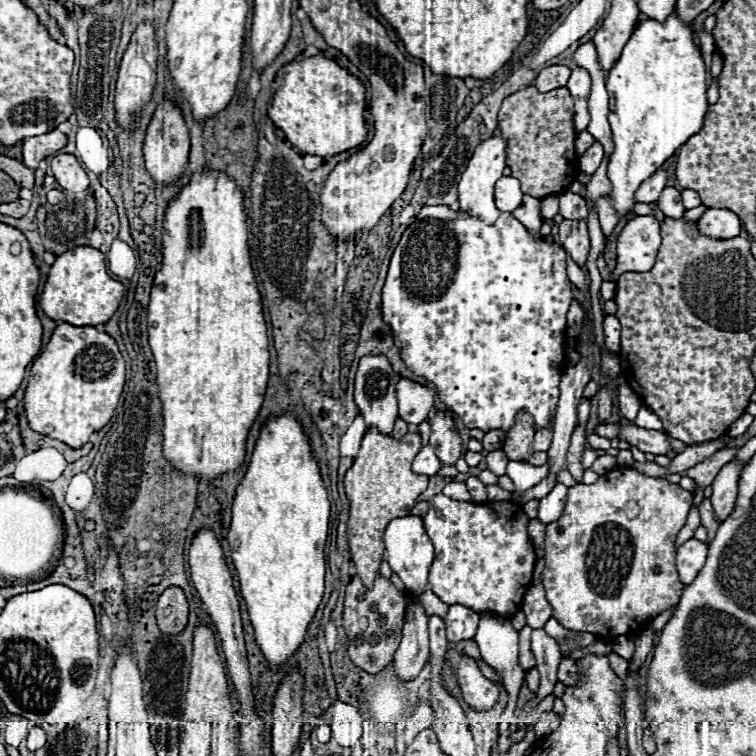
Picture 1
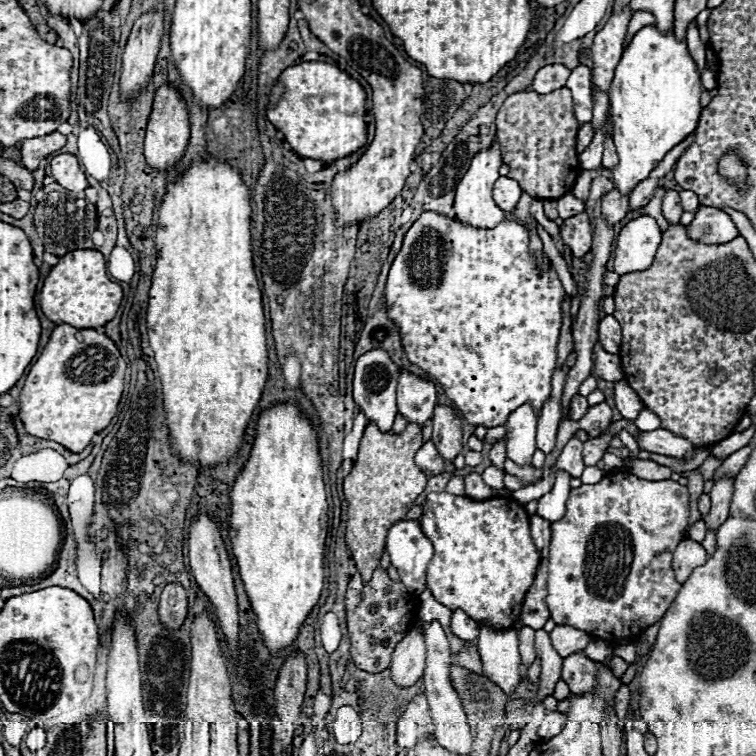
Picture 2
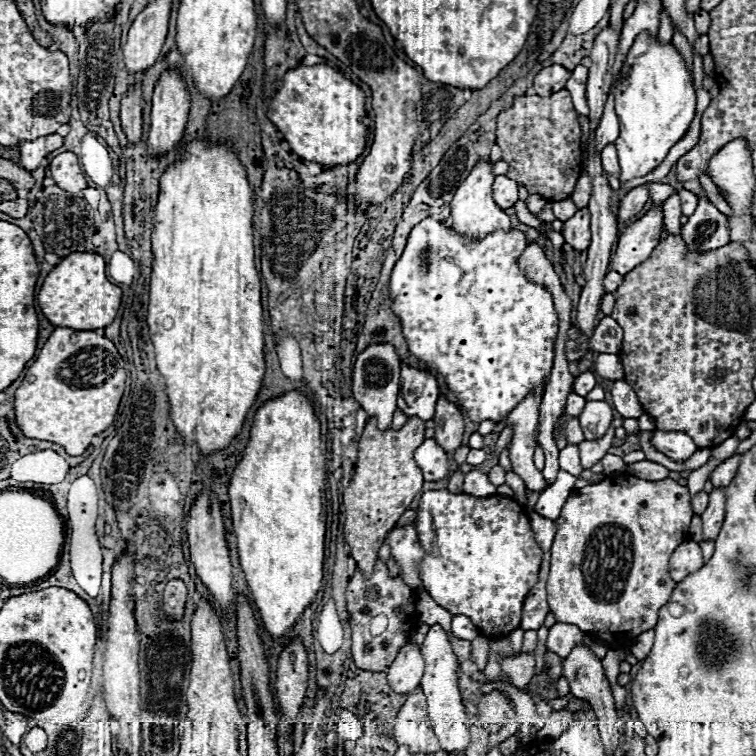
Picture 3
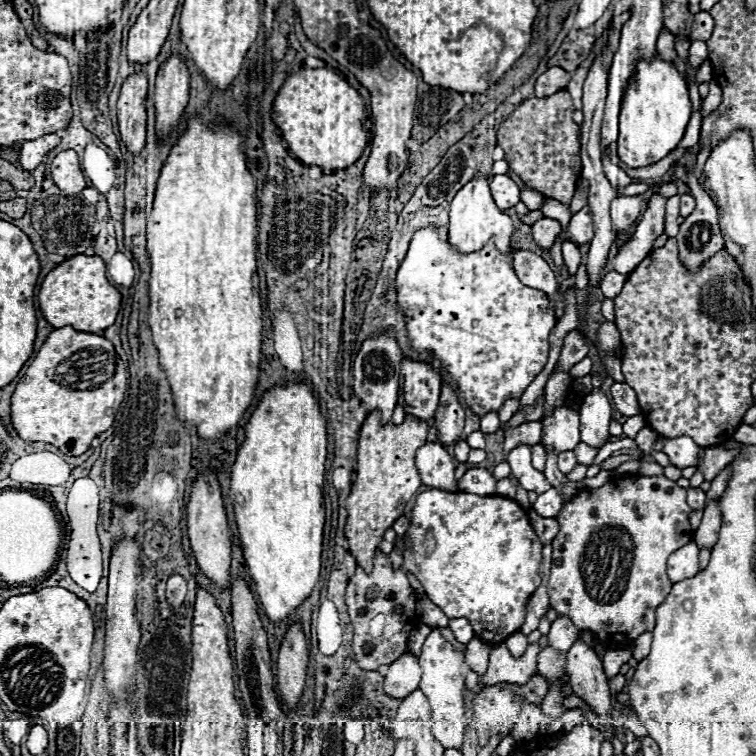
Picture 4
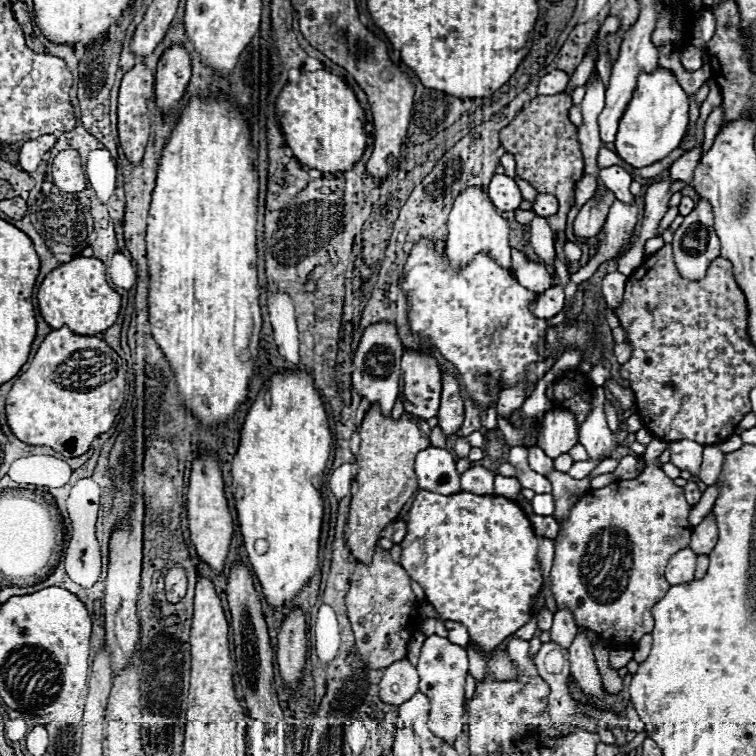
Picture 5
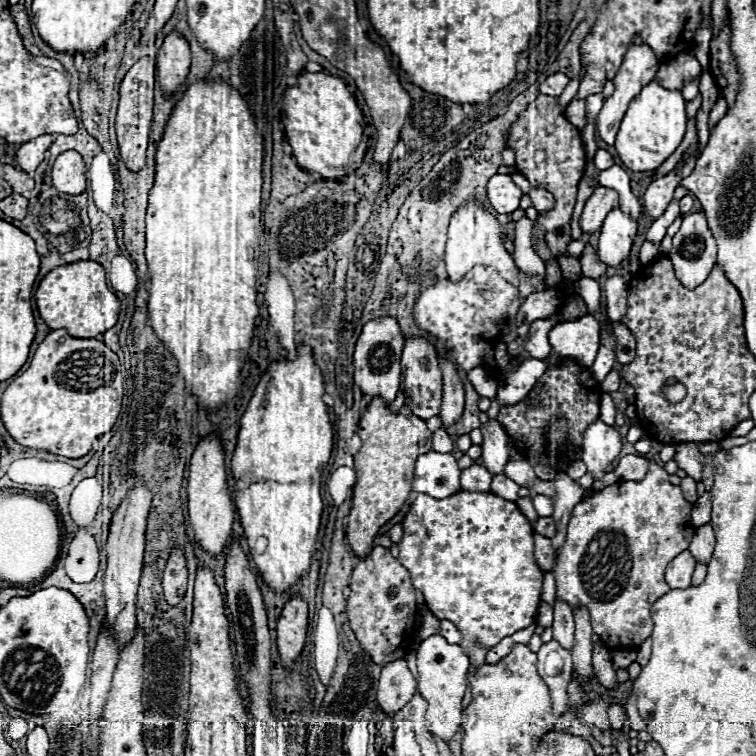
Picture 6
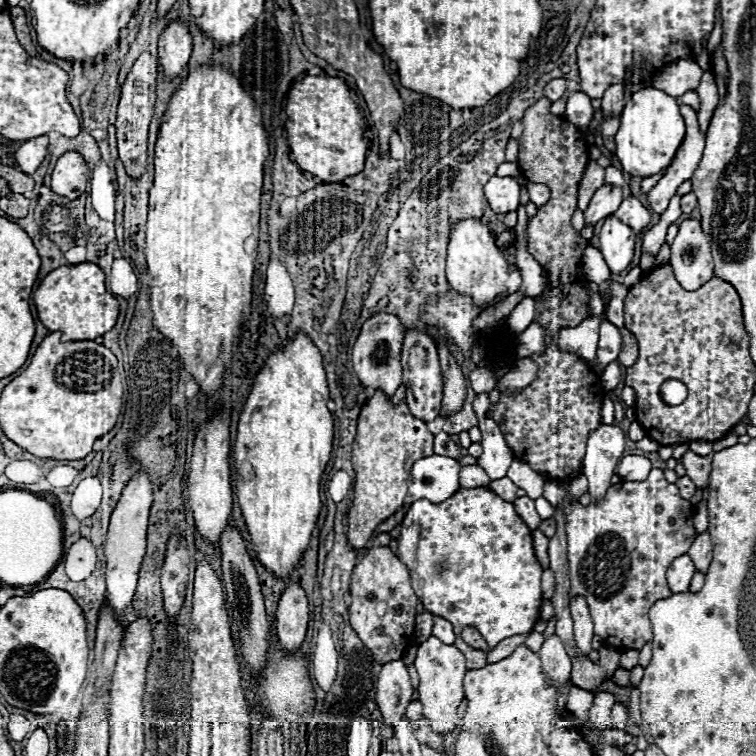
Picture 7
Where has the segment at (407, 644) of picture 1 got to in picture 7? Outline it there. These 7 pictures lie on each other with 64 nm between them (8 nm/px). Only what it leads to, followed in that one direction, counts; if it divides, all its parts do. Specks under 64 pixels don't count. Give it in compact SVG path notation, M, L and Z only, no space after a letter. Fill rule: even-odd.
M392 660L382 666L382 672L378 676L376 684L376 704L382 710L386 722L396 724L398 712L406 708L412 702L412 684L408 676L408 668L402 660ZM400 704L400 708L398 708Z

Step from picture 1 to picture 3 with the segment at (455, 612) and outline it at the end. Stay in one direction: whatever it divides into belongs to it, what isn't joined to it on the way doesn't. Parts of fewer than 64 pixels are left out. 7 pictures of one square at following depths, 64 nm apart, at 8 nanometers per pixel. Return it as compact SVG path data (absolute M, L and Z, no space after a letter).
M454 616L452 618L452 634L460 640L474 640L476 636L480 636L478 628L466 616Z

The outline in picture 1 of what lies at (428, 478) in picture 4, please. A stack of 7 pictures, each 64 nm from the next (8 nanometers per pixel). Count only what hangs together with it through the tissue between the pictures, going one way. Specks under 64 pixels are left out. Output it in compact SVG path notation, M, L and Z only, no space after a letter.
M428 444L428 446L422 446L422 450L418 452L418 456L414 458L414 464L412 464L412 470L416 474L426 474L426 476L434 476L438 474L438 470L442 468L438 456L434 454L434 448Z

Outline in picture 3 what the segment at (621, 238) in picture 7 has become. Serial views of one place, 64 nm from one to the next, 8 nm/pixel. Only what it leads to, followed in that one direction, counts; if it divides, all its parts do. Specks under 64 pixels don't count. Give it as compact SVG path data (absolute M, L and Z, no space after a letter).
M638 186L634 190L630 190L626 196L622 196L620 204L618 204L618 222L626 222L626 220L632 220L646 204L648 200L648 190L646 186Z

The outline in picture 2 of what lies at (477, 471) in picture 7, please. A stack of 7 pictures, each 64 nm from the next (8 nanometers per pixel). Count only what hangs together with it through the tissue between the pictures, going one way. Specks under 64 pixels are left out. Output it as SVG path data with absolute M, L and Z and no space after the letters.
M468 474L466 476L466 494L474 500L488 500L492 496L492 488L482 482L480 474Z

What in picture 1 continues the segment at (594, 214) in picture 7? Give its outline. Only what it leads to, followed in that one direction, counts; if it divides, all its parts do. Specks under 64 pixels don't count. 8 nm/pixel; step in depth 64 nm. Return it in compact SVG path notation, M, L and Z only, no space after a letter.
M564 220L560 224L560 242L564 250L574 258L574 262L582 266L590 250L586 220Z

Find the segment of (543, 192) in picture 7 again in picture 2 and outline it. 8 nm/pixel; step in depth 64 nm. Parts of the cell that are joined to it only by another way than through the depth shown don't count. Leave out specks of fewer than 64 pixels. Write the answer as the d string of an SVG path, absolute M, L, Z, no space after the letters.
M572 192L566 194L566 196L562 196L562 198L558 198L558 214L560 214L562 220L576 216L578 212L584 212L584 210L586 210L584 202L578 200L578 198L574 198Z

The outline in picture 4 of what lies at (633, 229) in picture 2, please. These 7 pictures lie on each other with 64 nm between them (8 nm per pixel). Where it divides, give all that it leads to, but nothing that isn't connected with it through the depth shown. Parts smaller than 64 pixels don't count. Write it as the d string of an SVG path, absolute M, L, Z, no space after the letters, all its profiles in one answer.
M652 192L640 224L634 228L634 234L614 258L616 272L628 276L638 266L638 262L642 262L646 254L650 254L652 242L664 232L664 216L666 216L666 198L660 196L658 192Z

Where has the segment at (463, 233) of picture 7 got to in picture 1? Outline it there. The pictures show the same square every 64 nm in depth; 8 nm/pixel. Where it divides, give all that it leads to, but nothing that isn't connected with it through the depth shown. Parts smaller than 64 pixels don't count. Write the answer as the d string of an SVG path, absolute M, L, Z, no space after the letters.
M500 130L494 132L492 138L484 140L474 156L470 158L466 172L462 174L462 180L458 184L458 202L460 210L468 212L472 218L482 218L482 222L496 222L500 216L500 210L494 206L494 182L502 176L502 170L506 168L506 142L500 136Z

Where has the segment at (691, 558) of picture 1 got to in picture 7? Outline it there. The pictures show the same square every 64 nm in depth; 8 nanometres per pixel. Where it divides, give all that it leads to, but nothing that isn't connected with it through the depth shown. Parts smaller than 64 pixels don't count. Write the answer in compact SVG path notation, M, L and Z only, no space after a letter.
M688 554L678 556L678 558L672 562L672 566L668 568L668 574L666 574L670 590L672 590L674 594L688 592L688 586L690 586L690 580L692 580L694 572L696 572L696 568L694 568L690 556L688 556Z

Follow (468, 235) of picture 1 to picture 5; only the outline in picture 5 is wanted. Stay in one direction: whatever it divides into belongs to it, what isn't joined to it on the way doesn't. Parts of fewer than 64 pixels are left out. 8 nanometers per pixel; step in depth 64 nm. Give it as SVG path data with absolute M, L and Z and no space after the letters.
M420 240L410 252L404 266L402 290L410 302L408 320L412 332L418 334L422 342L430 342L438 348L438 352L454 366L458 380L470 392L472 400L480 406L496 404L496 400L486 394L486 384L492 384L498 394L500 390L512 388L520 380L524 380L524 370L528 364L542 360L534 352L534 344L538 344L540 338L546 334L546 320L532 316L528 310L528 304L536 298L536 292L528 292L526 288L522 288L508 270L494 264L488 256L480 254L466 268L452 270L444 252L438 252L432 242Z

